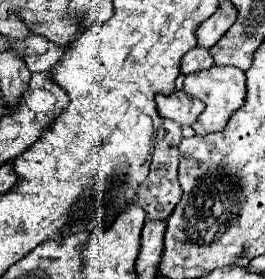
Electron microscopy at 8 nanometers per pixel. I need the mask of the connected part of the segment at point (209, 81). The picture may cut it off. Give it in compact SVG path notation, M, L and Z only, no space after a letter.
M212 66L208 70L200 70L196 74L188 74L184 80L184 90L190 96L202 98L206 104L206 110L200 114L200 118L194 122L196 134L208 134L214 130L222 130L232 116L234 110L238 110L244 104L246 86L244 86L244 72L236 66Z

